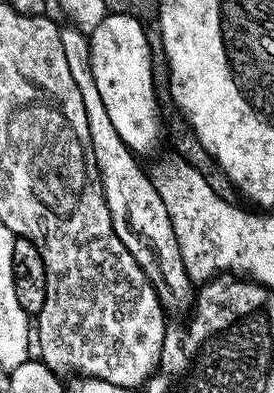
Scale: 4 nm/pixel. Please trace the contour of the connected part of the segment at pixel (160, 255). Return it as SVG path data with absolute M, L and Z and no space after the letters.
M67 25L61 28L61 43L68 69L84 102L89 138L92 139L94 159L101 176L113 230L116 231L117 238L124 244L125 249L136 259L140 269L144 271L145 277L157 293L163 310L172 315L187 314L193 308L196 287L187 273L187 268L184 267L171 216L168 215L168 209L156 191L151 176L144 173L138 163L139 158L117 134L116 127L113 126L112 119L104 108L104 101L92 76L89 38L73 25Z

